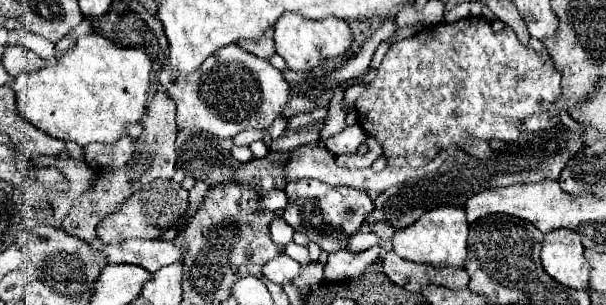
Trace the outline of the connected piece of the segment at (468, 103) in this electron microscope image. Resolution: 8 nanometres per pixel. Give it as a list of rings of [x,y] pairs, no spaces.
[[[468,16],[464,20],[458,20],[454,24],[434,24],[434,26],[428,26],[426,30],[414,34],[412,38],[406,38],[406,40],[398,40],[394,42],[382,64],[378,66],[376,70],[376,76],[374,80],[370,80],[370,86],[360,94],[360,98],[356,100],[356,112],[358,112],[358,120],[360,120],[360,126],[364,128],[364,132],[372,138],[376,138],[378,144],[382,144],[384,148],[384,156],[388,156],[388,166],[424,166],[428,164],[440,150],[446,150],[446,148],[458,148],[460,142],[468,136],[472,138],[482,138],[482,140],[516,140],[520,136],[520,130],[527,130],[531,132],[538,132],[540,130],[547,130],[554,127],[556,124],[552,124],[551,112],[552,105],[560,96],[560,74],[558,74],[558,68],[550,62],[546,62],[542,58],[540,52],[524,46],[518,38],[516,38],[516,32],[514,30],[500,30],[498,34],[492,32],[490,28],[490,22],[486,22],[484,18],[474,18],[474,16]]]

